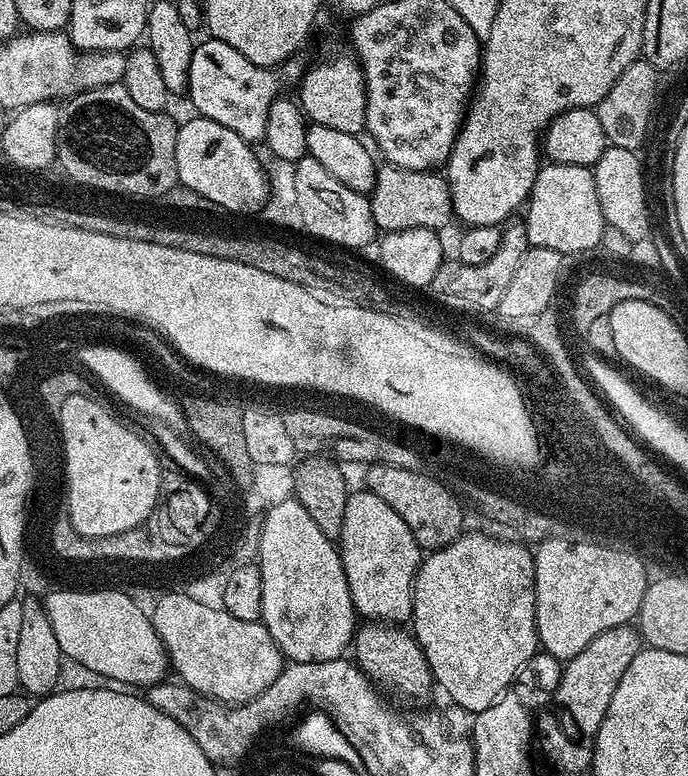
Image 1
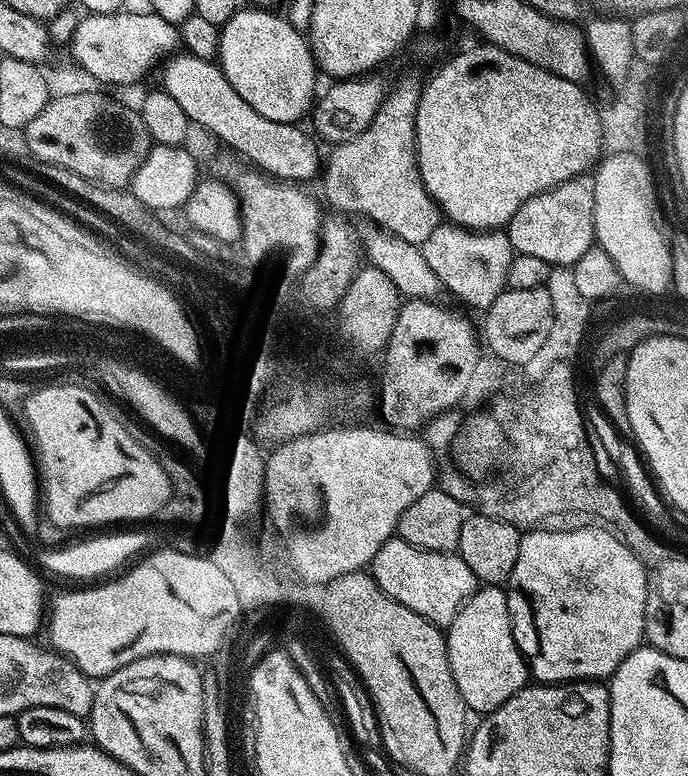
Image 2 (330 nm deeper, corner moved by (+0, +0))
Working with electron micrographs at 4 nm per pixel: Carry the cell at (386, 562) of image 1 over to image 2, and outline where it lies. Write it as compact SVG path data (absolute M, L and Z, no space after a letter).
M399 538L385 542L370 565L370 575L402 606L406 606L414 614L426 618L441 630L447 630L454 618L462 610L462 606L478 587L477 578L466 566L466 562L458 554L451 552L427 552L424 548L416 548L413 544Z

